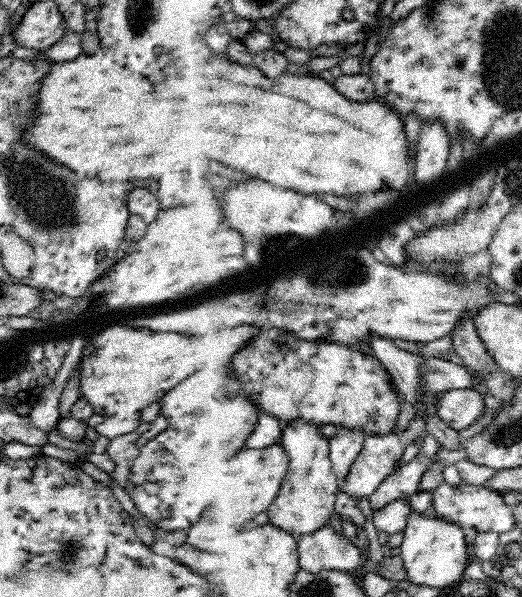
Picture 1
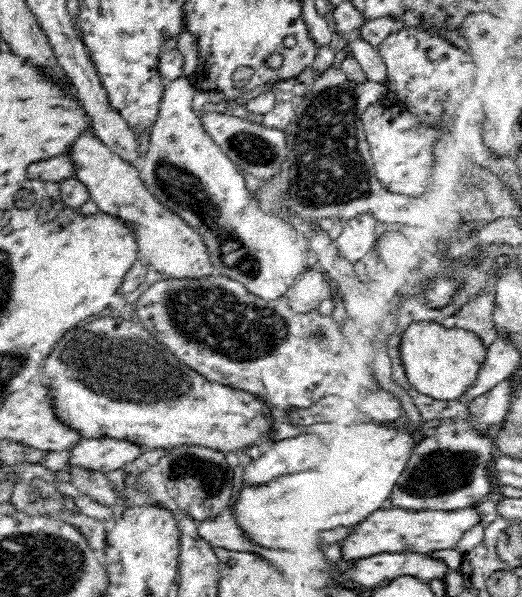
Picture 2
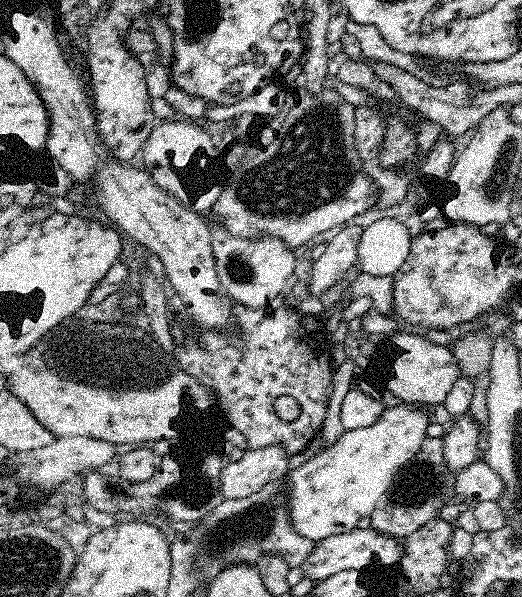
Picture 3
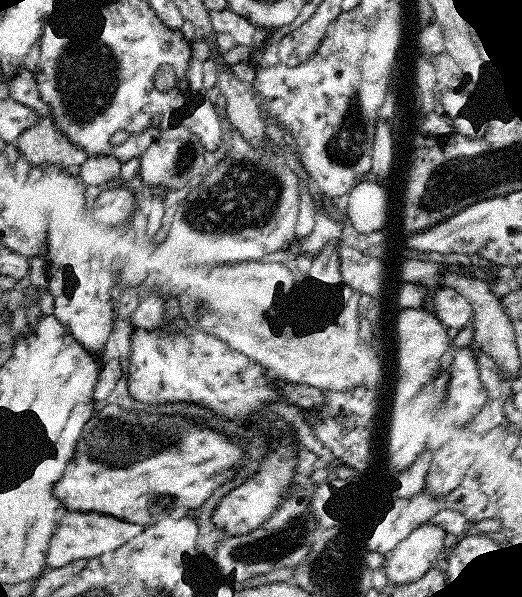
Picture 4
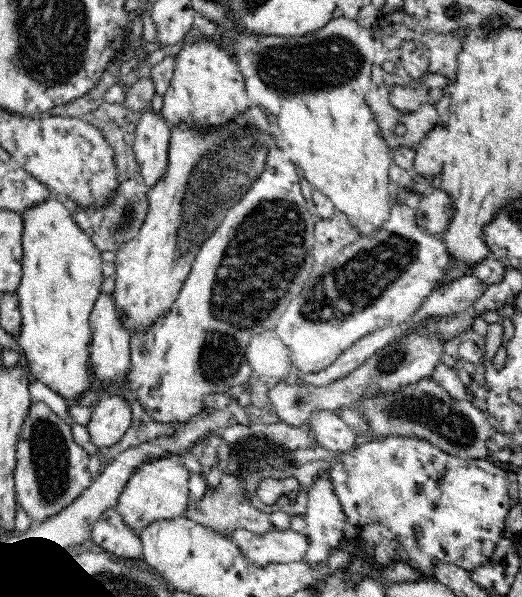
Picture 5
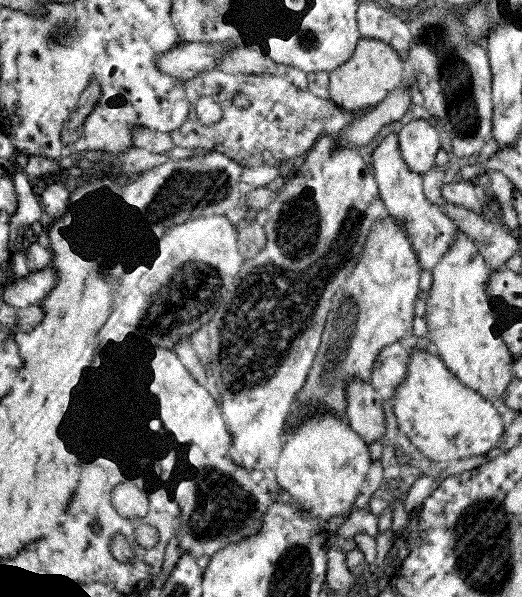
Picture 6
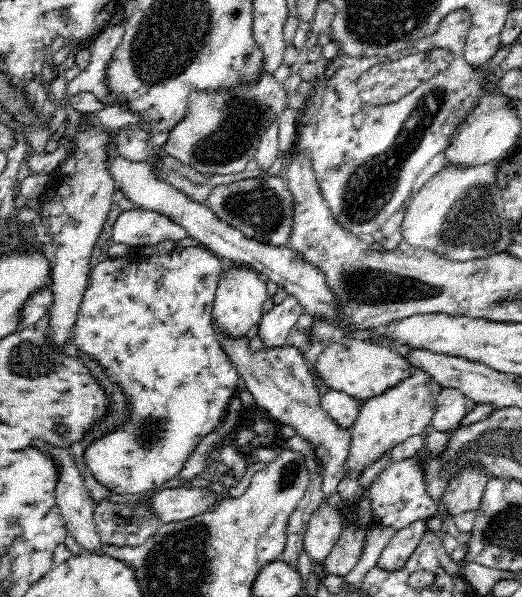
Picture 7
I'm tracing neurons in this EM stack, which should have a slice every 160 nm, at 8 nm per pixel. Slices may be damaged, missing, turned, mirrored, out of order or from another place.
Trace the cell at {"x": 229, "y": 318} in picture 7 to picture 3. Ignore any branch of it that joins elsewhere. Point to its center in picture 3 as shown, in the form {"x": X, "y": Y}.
{"x": 253, "y": 273}

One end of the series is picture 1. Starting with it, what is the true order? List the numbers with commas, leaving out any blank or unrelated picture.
1, 6, 5, 2, 3, 4, 7

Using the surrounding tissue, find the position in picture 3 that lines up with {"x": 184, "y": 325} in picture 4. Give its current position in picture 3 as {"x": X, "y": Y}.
{"x": 164, "y": 276}

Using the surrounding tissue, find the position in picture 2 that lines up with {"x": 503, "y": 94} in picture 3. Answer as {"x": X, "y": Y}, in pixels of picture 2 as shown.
{"x": 502, "y": 86}

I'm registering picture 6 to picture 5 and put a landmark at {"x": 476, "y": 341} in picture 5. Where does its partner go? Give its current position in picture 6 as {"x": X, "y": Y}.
{"x": 44, "y": 266}

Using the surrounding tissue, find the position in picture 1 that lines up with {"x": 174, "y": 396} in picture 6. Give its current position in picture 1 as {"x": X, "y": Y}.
{"x": 161, "y": 261}

